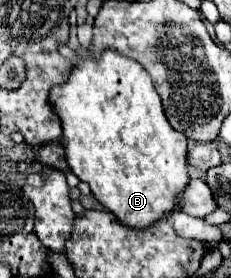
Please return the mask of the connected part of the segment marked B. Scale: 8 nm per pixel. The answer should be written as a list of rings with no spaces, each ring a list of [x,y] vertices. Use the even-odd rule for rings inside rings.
[[[76,48],[76,62],[70,68],[64,84],[52,86],[50,104],[62,122],[62,142],[68,168],[88,182],[92,194],[104,204],[116,218],[128,226],[150,226],[158,218],[164,218],[176,208],[176,196],[188,184],[186,146],[188,138],[178,134],[166,120],[162,98],[156,92],[150,74],[132,58],[120,56],[120,52],[106,48],[98,58],[84,48]]]

